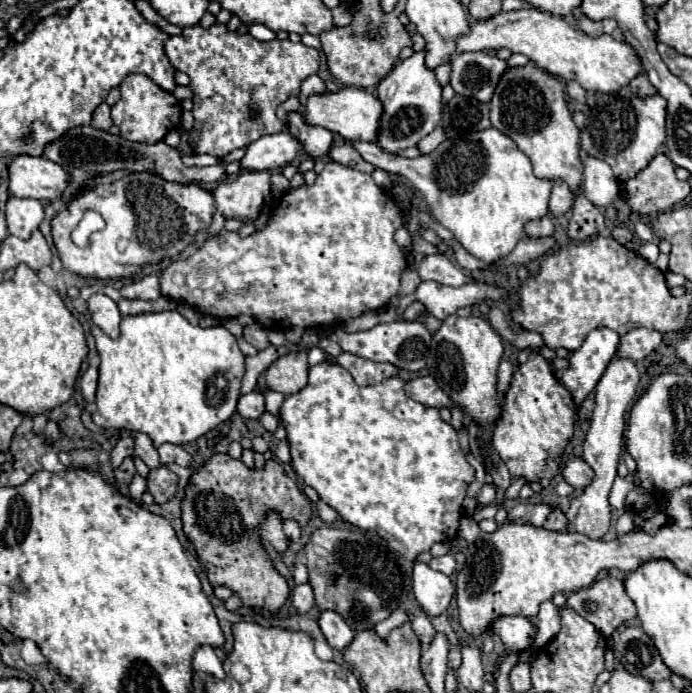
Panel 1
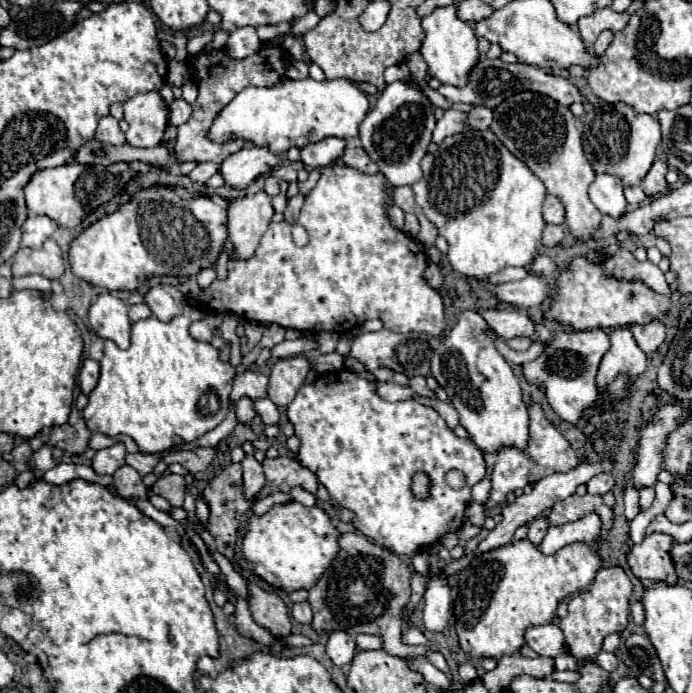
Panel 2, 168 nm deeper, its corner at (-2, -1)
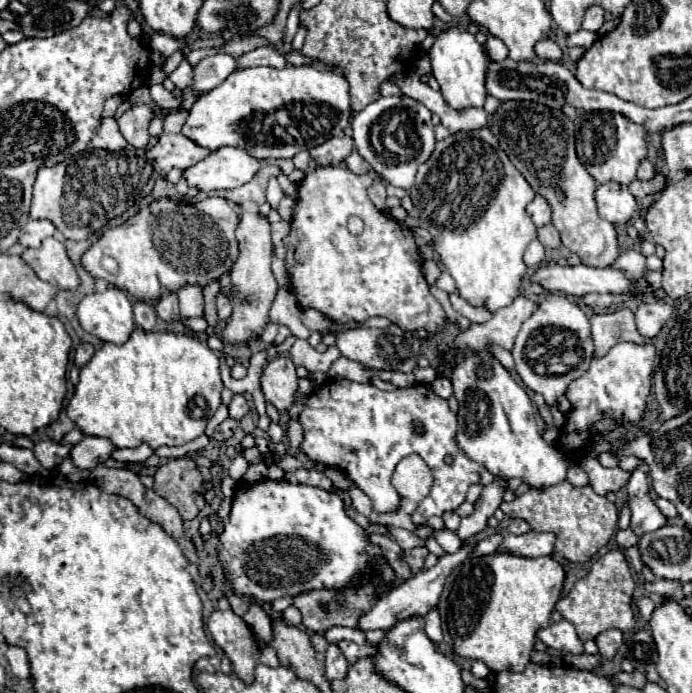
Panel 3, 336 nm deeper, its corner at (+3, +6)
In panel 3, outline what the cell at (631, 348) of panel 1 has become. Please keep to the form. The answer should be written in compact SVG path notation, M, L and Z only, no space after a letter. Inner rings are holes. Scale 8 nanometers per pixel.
M666 302L640 304L636 308L636 328L644 338L654 338L660 332L660 328L666 324L670 314L672 308Z

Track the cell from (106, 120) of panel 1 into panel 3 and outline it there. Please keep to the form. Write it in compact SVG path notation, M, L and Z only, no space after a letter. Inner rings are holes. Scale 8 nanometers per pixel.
M102 118L102 124L100 124L96 136L92 138L92 146L104 148L110 152L118 152L118 150L126 148L126 140L114 118Z

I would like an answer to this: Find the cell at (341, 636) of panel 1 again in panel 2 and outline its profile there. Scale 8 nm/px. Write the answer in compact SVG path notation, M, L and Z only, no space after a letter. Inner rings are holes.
M345 631L329 633L327 655L331 657L333 665L345 669L355 657L355 641L353 641L353 637L349 637Z

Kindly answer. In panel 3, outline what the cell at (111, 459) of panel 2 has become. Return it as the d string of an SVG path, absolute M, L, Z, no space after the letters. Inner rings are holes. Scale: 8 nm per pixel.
M84 436L82 442L78 442L72 448L72 460L78 468L96 468L98 464L106 462L108 458L112 458L114 452L114 444L110 444L110 440L106 438L94 438L94 436Z

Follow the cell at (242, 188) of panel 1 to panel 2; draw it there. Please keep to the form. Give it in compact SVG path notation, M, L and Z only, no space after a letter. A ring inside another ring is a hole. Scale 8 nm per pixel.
M261 191L257 195L247 195L229 201L227 217L227 229L229 239L233 241L235 259L251 259L273 217L271 197L265 191Z

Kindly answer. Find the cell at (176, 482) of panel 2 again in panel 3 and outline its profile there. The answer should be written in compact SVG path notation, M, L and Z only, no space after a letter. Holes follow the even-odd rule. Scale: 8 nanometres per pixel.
M186 458L168 460L154 474L154 492L168 500L182 516L182 520L196 518L204 504L204 480L196 464Z

